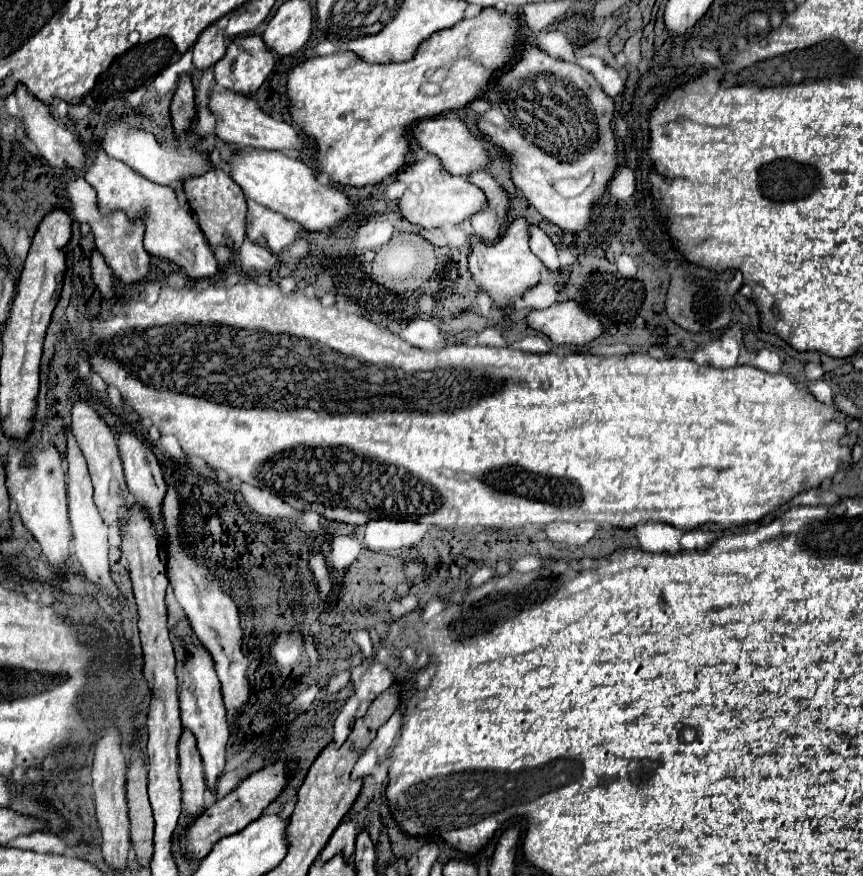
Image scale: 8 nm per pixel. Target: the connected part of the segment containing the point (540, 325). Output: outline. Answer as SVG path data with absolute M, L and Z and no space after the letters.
M557 302L545 310L533 310L527 326L545 334L553 344L583 346L603 334L595 316L587 316L575 302Z

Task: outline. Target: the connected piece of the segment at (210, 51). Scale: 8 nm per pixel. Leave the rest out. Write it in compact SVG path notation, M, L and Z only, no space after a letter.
M211 24L203 30L197 44L193 46L193 66L203 70L213 66L225 56L225 34L217 28L217 24Z

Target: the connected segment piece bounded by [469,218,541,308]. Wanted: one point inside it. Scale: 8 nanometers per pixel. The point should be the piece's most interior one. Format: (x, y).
(506, 268)

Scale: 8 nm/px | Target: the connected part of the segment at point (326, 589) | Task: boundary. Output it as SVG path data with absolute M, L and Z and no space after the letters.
M311 554L309 566L311 566L313 574L315 574L321 598L327 598L331 594L331 590L333 590L333 580L331 580L331 572L329 572L329 564L327 564L325 556L323 554Z

